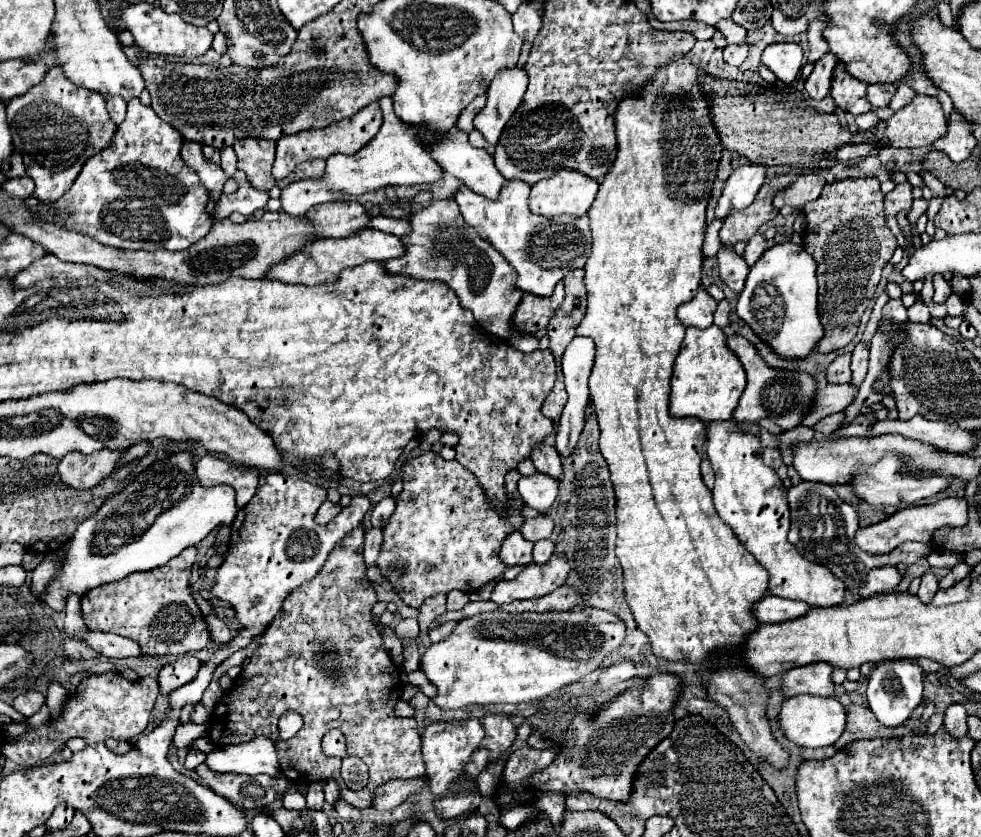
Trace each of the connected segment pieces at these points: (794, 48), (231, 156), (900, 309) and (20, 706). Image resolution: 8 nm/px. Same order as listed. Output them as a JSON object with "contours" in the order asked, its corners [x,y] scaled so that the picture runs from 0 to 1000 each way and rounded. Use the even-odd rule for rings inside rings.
{"contours":[[[[809,50],[787,53],[779,60],[777,74],[791,88],[795,98],[805,100],[818,81],[818,57]]],[[[232,174],[228,179],[224,179],[224,198],[230,203],[230,208],[236,213],[239,205],[241,205],[241,184],[239,184],[239,177]]],[[[917,356],[915,358],[905,358],[901,370],[899,370],[899,378],[903,380],[909,380],[913,385],[926,385],[926,378],[924,378],[924,368],[919,366]]],[[[27,824],[24,829],[16,832],[13,845],[16,849],[29,858],[39,851],[45,839],[47,839],[47,832],[45,829],[41,829],[37,824]]]]}

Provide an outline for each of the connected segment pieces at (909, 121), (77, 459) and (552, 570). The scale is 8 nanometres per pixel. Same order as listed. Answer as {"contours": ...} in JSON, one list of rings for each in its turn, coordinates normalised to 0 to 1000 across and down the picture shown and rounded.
{"contours":[[[[934,115],[922,131],[901,146],[897,174],[940,177],[964,160],[964,139],[950,115]]],[[[100,538],[98,542],[71,540],[59,554],[59,569],[75,585],[90,585],[104,576],[118,562],[118,552],[124,540]]],[[[563,664],[557,674],[538,674],[524,693],[512,693],[506,698],[499,717],[506,722],[520,722],[526,714],[550,714],[575,698],[581,676],[577,664]]]]}

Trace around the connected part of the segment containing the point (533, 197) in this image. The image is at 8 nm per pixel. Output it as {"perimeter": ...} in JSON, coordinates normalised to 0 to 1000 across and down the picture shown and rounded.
{"perimeter":[[[569,203],[565,213],[557,213],[555,217],[542,222],[538,244],[544,256],[559,260],[571,256],[595,258],[603,246],[608,229],[608,215],[583,203]]]}

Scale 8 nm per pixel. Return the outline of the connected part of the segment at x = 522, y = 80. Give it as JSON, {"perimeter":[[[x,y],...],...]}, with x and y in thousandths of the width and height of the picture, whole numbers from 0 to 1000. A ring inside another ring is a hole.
{"perimeter":[[[524,79],[524,84],[512,84],[506,88],[502,103],[497,105],[497,122],[483,141],[483,153],[495,165],[495,170],[508,170],[516,146],[530,124],[536,103],[538,88],[534,88],[534,81]]]}

